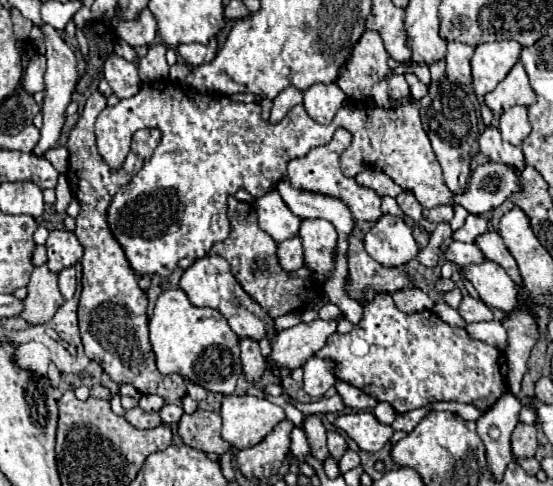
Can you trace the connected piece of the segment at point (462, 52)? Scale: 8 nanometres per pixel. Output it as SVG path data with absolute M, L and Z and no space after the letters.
M448 42L446 76L452 76L452 80L456 80L460 86L470 82L470 58L474 56L474 50L474 46L462 42Z

